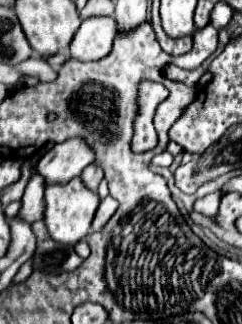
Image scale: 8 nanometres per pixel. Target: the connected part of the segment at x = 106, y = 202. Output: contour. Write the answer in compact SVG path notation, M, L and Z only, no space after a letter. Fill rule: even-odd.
M105 197L95 213L95 219L93 219L93 231L101 231L103 225L109 221L109 217L115 213L117 209L117 201L113 197Z

